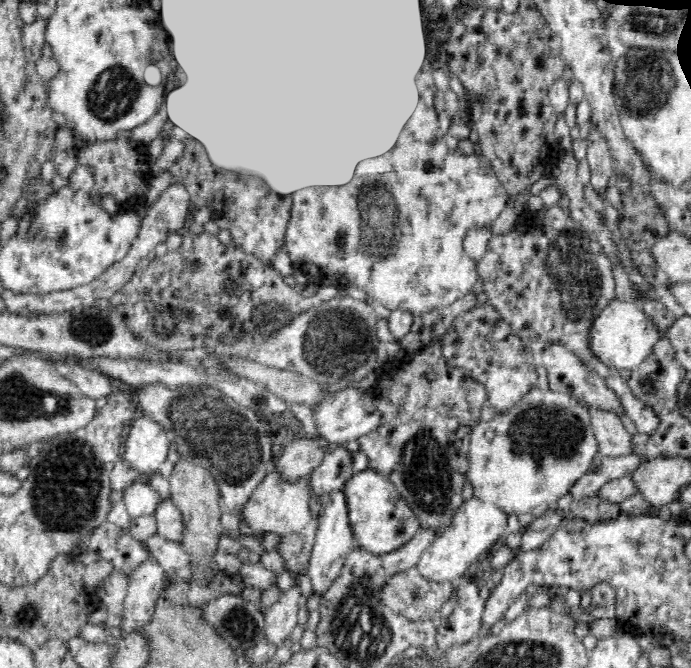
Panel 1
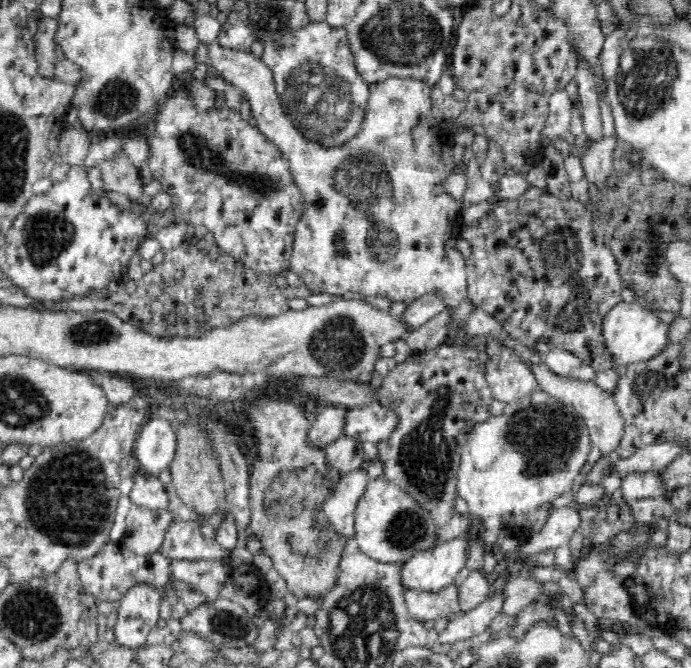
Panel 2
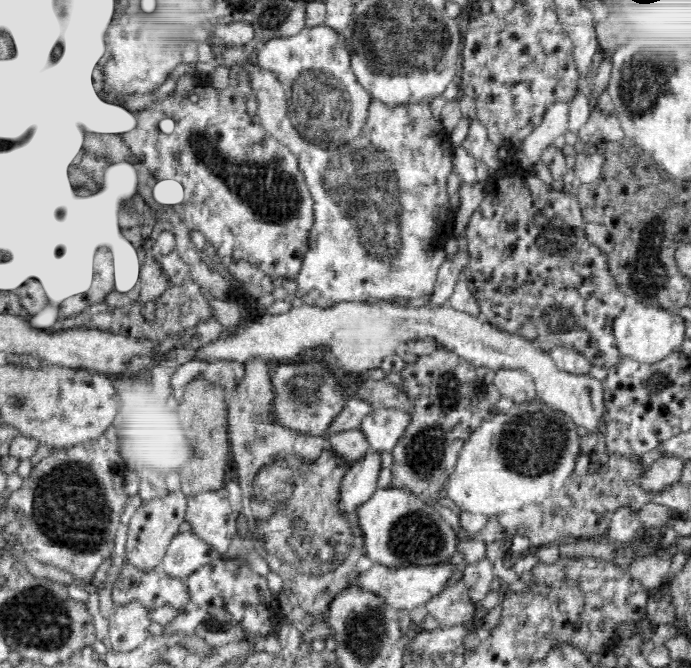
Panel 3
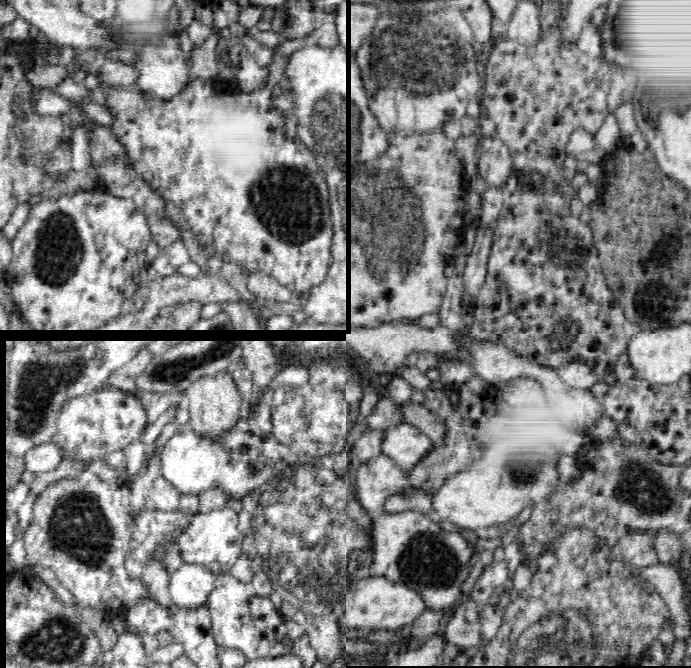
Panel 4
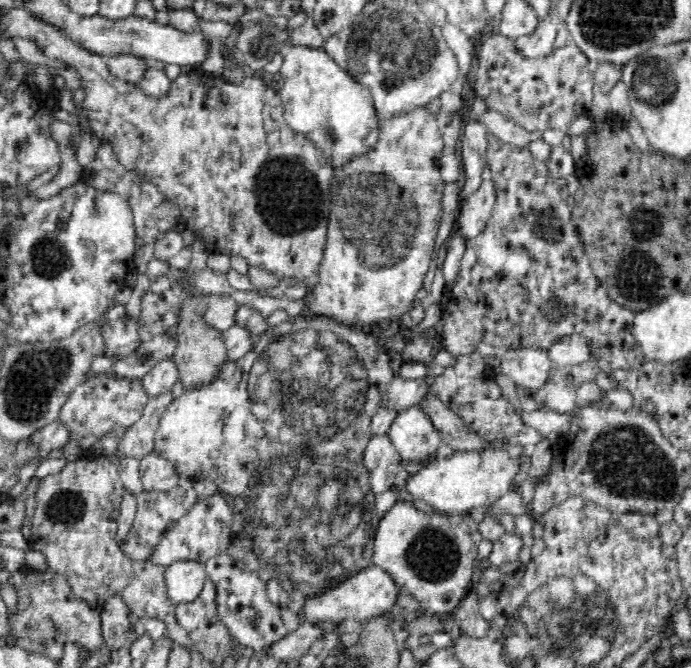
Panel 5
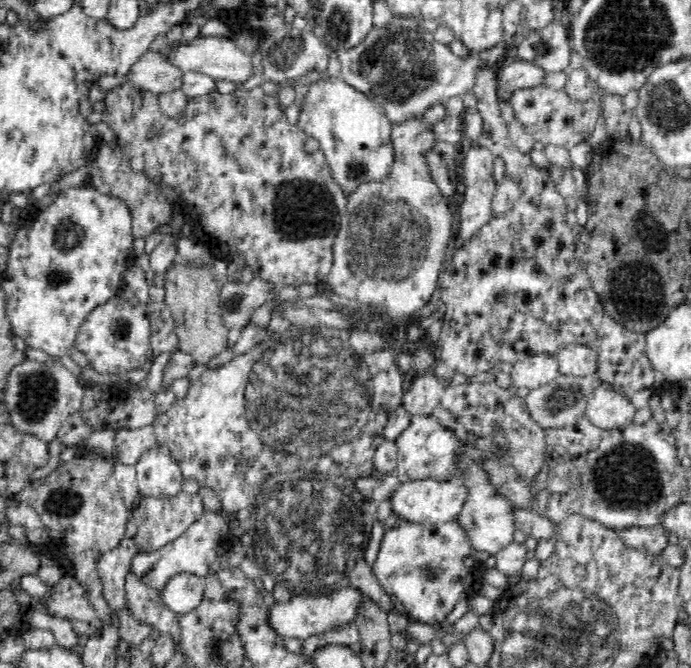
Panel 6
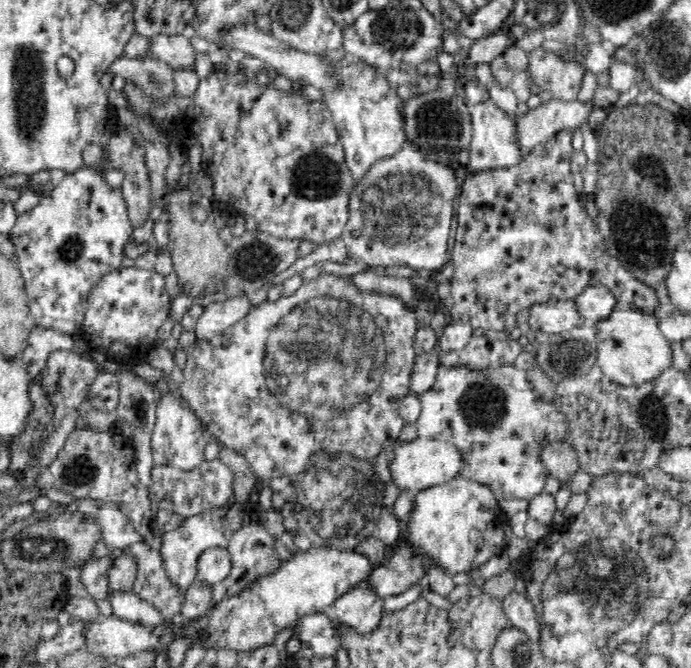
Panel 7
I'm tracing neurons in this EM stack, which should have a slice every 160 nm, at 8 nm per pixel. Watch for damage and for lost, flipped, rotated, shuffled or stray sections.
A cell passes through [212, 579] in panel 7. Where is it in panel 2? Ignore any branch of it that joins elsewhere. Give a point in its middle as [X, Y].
[183, 541]

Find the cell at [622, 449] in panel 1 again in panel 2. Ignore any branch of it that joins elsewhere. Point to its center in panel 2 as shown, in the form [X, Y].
[606, 426]

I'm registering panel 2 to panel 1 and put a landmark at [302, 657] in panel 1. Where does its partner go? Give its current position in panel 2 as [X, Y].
[302, 657]

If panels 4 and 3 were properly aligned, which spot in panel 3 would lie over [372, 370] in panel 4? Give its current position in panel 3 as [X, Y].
[366, 356]

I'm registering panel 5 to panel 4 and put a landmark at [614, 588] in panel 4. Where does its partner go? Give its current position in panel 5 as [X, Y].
[612, 569]

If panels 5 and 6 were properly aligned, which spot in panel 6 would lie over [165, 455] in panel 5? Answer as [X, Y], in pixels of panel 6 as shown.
[164, 460]

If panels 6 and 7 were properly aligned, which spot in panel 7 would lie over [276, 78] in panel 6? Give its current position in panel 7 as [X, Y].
[276, 42]

